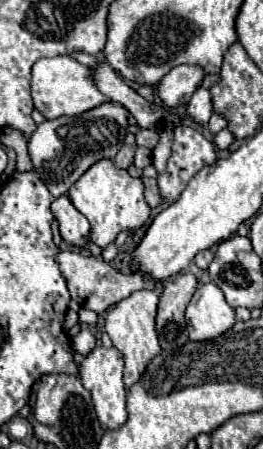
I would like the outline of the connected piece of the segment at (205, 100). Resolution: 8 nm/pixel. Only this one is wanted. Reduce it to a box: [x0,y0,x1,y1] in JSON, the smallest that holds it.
[187,87,213,123]

